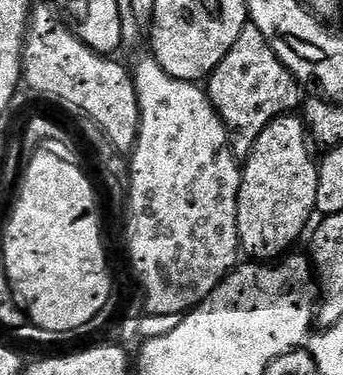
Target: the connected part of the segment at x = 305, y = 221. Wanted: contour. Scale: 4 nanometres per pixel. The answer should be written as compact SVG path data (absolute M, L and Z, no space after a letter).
M298 114L278 116L268 126L264 134L256 138L252 150L244 157L241 165L242 181L238 191L236 206L236 226L238 227L238 247L246 252L251 261L273 262L289 253L290 248L302 235L307 235L316 216L316 186L318 185L319 161L310 153L312 141L308 135L306 121Z

